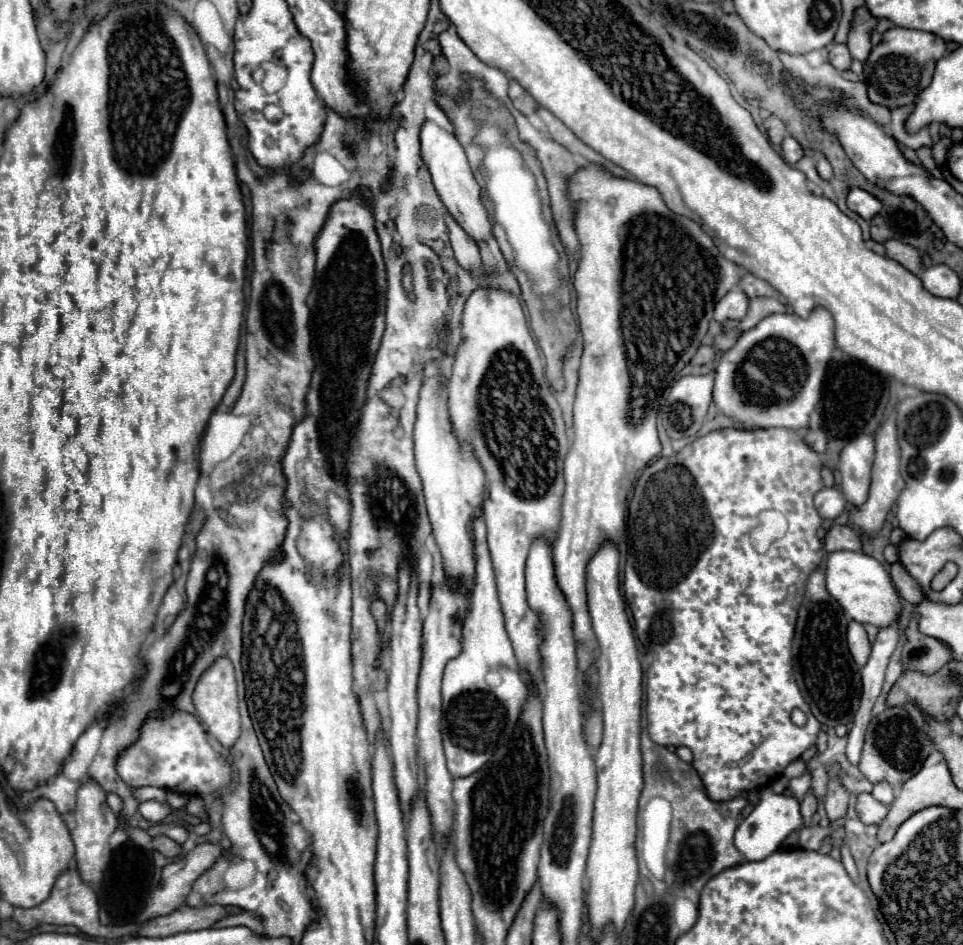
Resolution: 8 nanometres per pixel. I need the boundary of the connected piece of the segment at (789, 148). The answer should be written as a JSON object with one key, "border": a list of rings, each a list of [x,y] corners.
{"border":[[[787,136],[787,138],[783,140],[781,148],[783,148],[783,160],[785,160],[787,164],[791,164],[791,166],[793,166],[795,162],[799,162],[799,160],[805,156],[801,144],[799,144],[793,136]]]}

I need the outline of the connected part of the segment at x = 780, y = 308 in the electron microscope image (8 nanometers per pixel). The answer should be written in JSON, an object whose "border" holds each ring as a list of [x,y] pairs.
{"border":[[[753,298],[749,314],[737,324],[737,328],[741,332],[747,332],[753,326],[757,326],[765,316],[771,316],[773,312],[785,312],[785,304],[781,304],[777,298]]]}

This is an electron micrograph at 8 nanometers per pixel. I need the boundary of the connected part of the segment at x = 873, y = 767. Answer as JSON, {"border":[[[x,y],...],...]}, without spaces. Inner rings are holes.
{"border":[[[887,708],[879,716],[871,718],[871,724],[865,734],[865,746],[861,752],[859,760],[859,770],[869,782],[881,782],[887,780],[889,784],[903,784],[909,780],[913,774],[919,772],[921,764],[925,758],[933,752],[931,740],[925,736],[925,732],[913,722],[911,716],[907,714],[905,708]],[[897,720],[897,724],[895,724]],[[895,728],[897,728],[897,740],[895,740]],[[917,758],[919,758],[919,768],[917,768]]]}

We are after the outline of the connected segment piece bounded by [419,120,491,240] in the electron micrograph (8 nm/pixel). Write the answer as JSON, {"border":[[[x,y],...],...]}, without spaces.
{"border":[[[427,120],[421,126],[421,158],[425,166],[429,168],[433,186],[441,198],[441,202],[447,206],[447,212],[459,222],[459,226],[473,238],[473,240],[487,240],[491,234],[491,224],[487,210],[481,204],[481,186],[477,184],[471,166],[467,162],[467,154],[455,134],[447,132],[445,128],[437,126],[435,122]]]}

